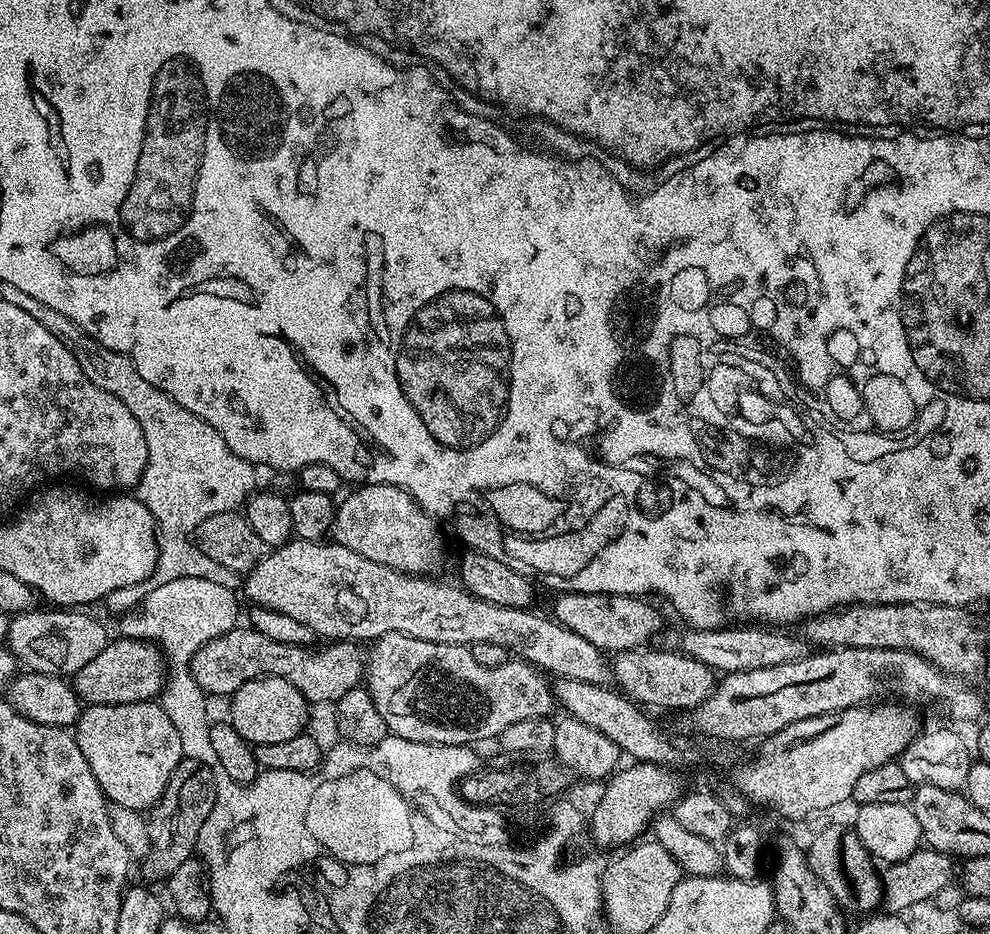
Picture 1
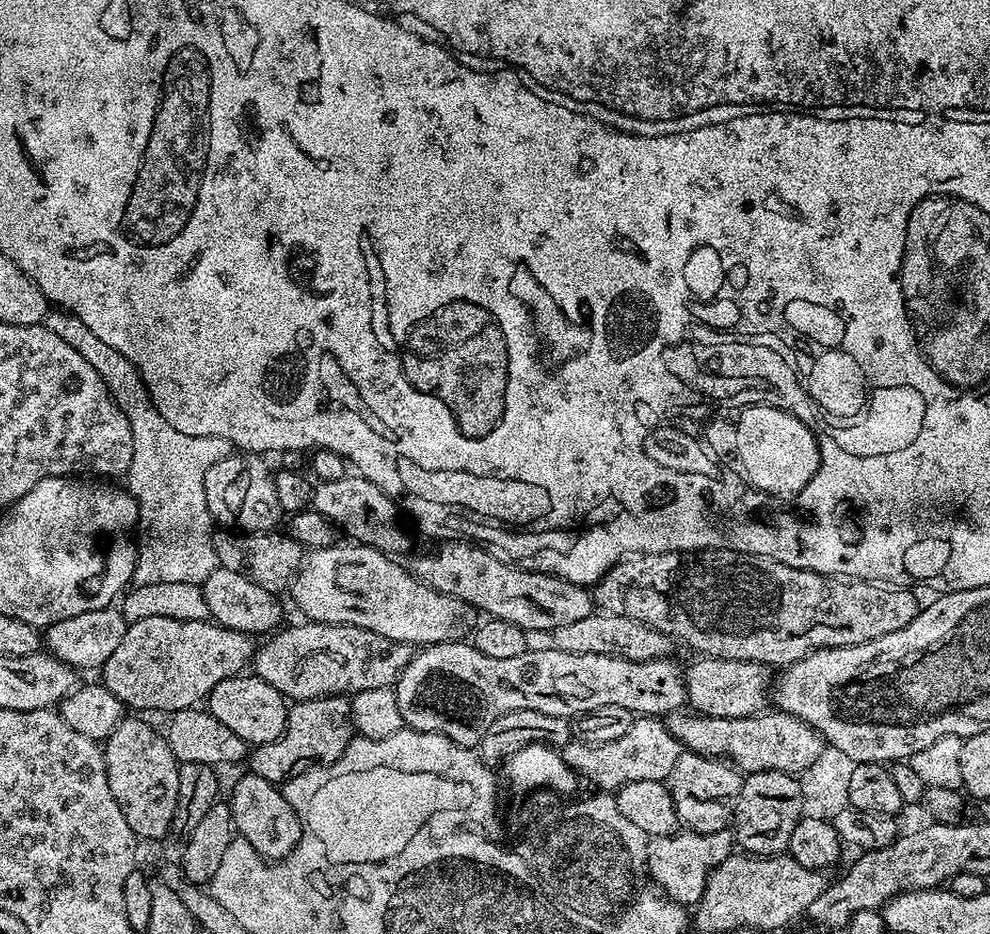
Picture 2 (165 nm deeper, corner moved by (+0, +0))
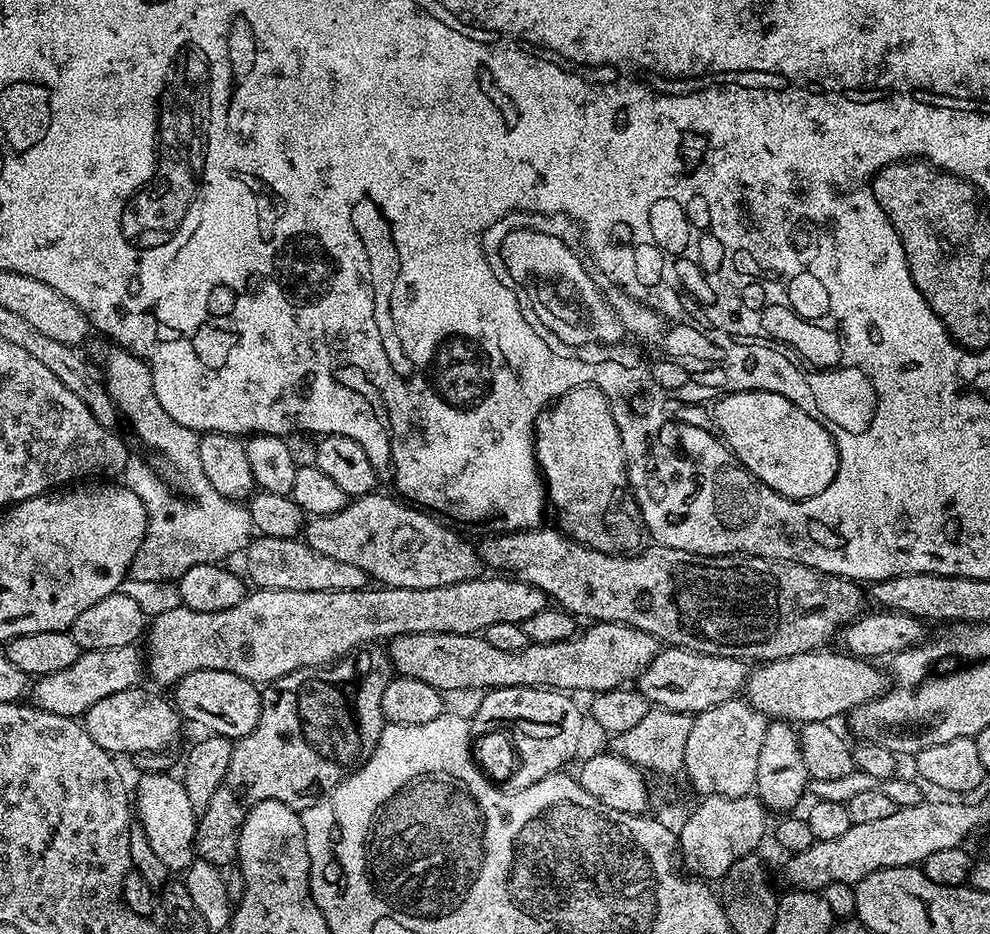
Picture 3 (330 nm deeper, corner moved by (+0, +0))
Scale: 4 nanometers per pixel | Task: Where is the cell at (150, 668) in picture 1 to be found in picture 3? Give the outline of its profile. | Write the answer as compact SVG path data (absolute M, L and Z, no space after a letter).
M488 574L483 578L475 580L463 580L454 582L450 586L434 586L433 588L390 588L387 586L369 586L359 592L311 592L310 590L270 590L269 588L256 588L245 595L238 606L230 610L218 610L217 612L199 612L186 607L178 607L170 610L166 614L158 614L151 617L146 628L146 672L156 684L168 684L175 686L186 674L194 674L194 670L226 670L246 678L251 684L257 686L267 686L272 681L282 678L286 674L295 672L297 668L315 668L317 666L328 666L333 662L353 653L361 646L371 645L373 642L388 642L394 636L405 636L406 634L422 634L423 632L453 632L463 636L475 636L482 634L486 626L494 626L494 622L514 622L521 624L526 622L526 618L531 618L533 614L538 614L542 609L549 607L550 597L542 590L530 586L526 582L517 580L505 574Z

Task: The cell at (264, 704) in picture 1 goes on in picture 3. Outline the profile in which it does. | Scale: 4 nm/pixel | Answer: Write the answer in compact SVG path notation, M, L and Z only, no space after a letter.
M194 670L194 674L186 674L186 678L176 683L174 692L176 711L187 723L189 720L201 724L205 733L226 736L235 742L258 726L261 689L238 674L226 670Z

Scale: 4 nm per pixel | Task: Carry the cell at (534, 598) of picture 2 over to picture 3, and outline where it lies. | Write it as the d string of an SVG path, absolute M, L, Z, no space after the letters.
M380 495L349 499L348 505L338 514L309 519L306 543L318 550L318 554L358 566L369 573L373 581L390 588L450 586L454 582L475 580L481 575L479 551L471 548L458 533L451 532L444 525L447 523L391 495Z

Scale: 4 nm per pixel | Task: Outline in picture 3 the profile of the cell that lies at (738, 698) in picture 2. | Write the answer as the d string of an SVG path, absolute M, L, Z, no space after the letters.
M844 650L828 651L799 652L790 658L765 660L753 667L742 689L746 703L772 720L786 720L802 725L819 720L835 721L835 716L843 717L885 692L885 673L883 676L872 665L875 663Z

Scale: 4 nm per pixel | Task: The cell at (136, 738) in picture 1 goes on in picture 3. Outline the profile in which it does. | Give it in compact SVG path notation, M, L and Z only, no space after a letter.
M149 772L134 784L134 816L142 826L154 854L173 873L183 873L196 856L196 822L198 813L190 806L183 779L166 772Z

